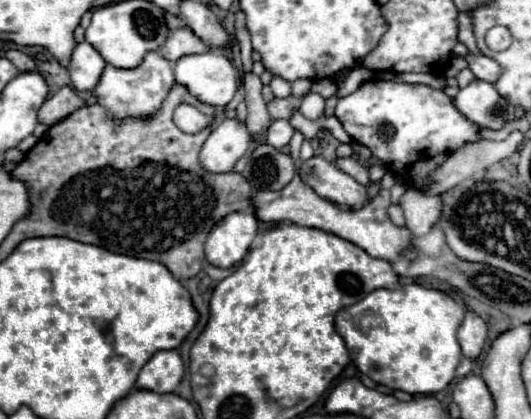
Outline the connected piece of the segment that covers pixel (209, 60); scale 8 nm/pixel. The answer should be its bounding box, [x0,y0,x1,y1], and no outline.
[174,53,240,107]

